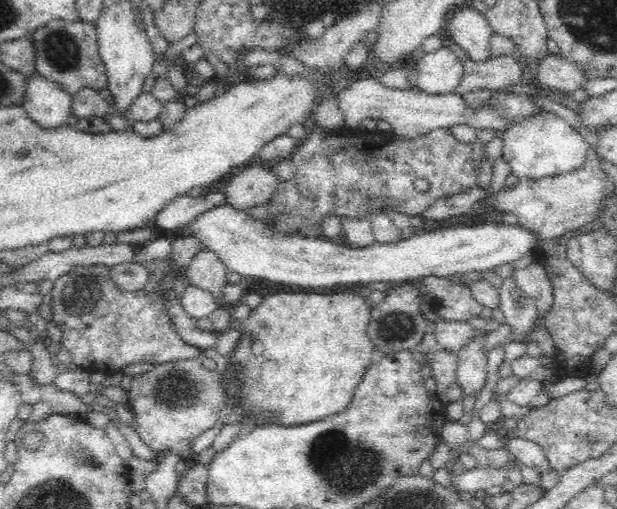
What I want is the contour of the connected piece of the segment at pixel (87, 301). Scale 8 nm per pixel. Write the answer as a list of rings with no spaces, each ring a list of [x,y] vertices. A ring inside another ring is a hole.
[[[107,266],[71,270],[54,283],[50,296],[53,298],[53,321],[63,333],[63,347],[72,363],[90,373],[109,371],[117,374],[130,366],[185,362],[198,359],[201,354],[201,350],[180,340],[158,292],[145,299],[142,294],[122,292],[112,282],[111,269]]]

